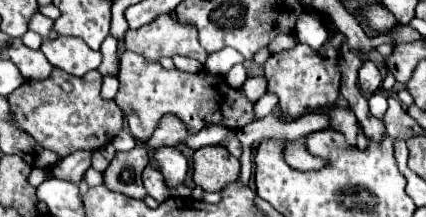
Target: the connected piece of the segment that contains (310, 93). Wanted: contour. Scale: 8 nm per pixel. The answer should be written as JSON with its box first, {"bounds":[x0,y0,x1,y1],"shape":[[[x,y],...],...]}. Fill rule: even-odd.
{"bounds":[264,42,340,118],"shape":[[[326,42],[316,52],[306,44],[296,44],[290,50],[272,54],[264,68],[268,78],[268,92],[274,92],[280,98],[280,110],[290,118],[300,118],[302,114],[330,106],[340,96],[338,50],[330,42]]]}

